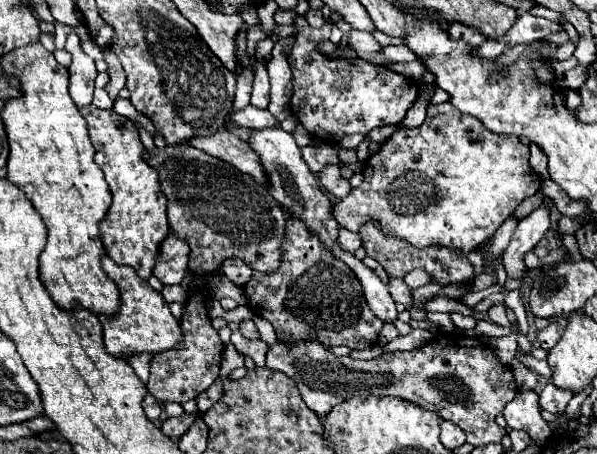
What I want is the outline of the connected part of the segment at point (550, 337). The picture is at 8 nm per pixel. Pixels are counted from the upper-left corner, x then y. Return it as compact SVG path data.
M556 318L556 322L554 322L552 326L548 326L548 328L540 330L540 332L538 332L538 342L540 342L540 346L542 346L544 350L552 350L552 348L556 346L556 342L560 340L560 336L564 334L566 324L568 324L566 320Z

